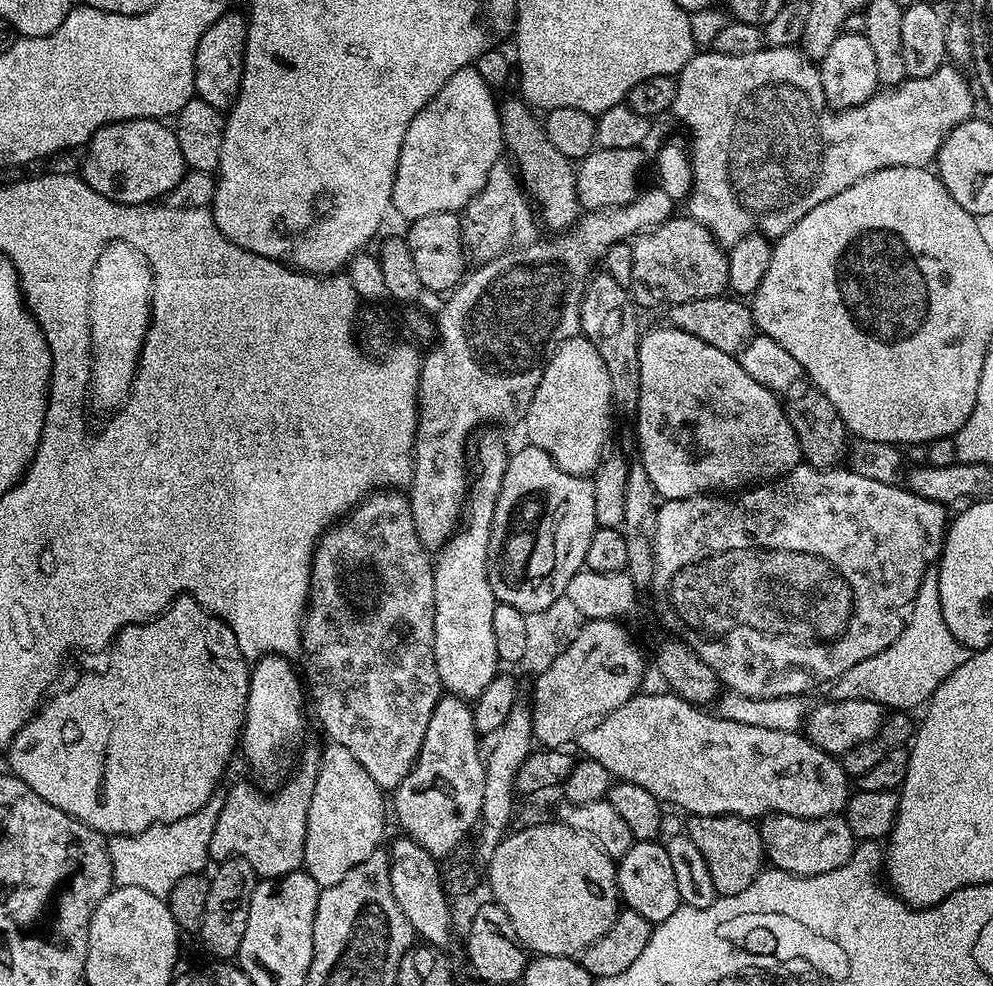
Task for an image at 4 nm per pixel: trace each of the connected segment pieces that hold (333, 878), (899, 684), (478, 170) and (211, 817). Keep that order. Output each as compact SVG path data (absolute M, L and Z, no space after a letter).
M325 743L318 756L316 785L308 807L308 833L304 847L303 871L318 882L320 889L334 886L346 870L358 866L381 843L384 834L385 793L366 774L365 768L346 750L346 746Z
M928 571L922 578L918 594L904 621L902 634L878 654L850 666L831 685L831 695L837 700L872 700L877 706L888 708L916 708L927 705L934 690L947 676L954 674L970 655L942 618L940 605L940 578L935 571Z
M479 67L458 70L410 122L392 187L392 208L405 216L405 221L439 212L459 213L486 186L494 162L502 159L500 151L506 148L500 104L488 84L489 77L482 75Z
M213 798L209 800L202 810L190 814L186 818L178 818L169 824L155 824L146 830L142 830L137 836L113 836L108 840L108 853L110 854L110 866L112 867L112 882L117 888L126 886L138 886L138 890L146 890L150 894L164 898L178 879L186 875L203 873L204 863L209 863L207 852L209 836L213 833L216 818L220 813L221 801Z

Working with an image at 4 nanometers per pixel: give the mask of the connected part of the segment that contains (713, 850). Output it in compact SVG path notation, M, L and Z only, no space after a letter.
M723 814L721 816L695 816L686 828L686 835L702 850L702 858L706 858L706 866L710 866L710 878L714 878L717 897L733 896L754 878L760 875L762 865L765 863L766 853L764 843L760 837L760 831L757 825L751 819L735 814Z

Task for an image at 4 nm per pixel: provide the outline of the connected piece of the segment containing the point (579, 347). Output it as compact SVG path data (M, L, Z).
M581 334L562 342L548 357L542 382L534 390L522 428L528 431L527 443L548 454L563 472L587 477L595 473L606 451L604 439L612 424L612 408L614 401L606 362L602 362L598 350Z

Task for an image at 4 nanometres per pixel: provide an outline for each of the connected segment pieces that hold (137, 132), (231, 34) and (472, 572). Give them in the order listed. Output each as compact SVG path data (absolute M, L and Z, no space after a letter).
M139 119L101 125L86 145L92 160L85 162L81 179L103 197L120 204L145 204L167 195L183 177L186 165L175 131L164 124L159 119Z
M225 11L205 30L194 58L195 95L210 106L227 110L236 103L244 77L244 43L248 41L248 21L243 15Z
M488 506L480 508L472 517L470 516L467 517L466 525L460 531L457 531L456 535L444 545L439 553L439 556L441 555L440 561L434 564L434 575L432 577L434 582L434 654L436 655L438 678L445 693L451 694L464 702L475 702L483 694L490 682L498 675L496 667L501 663L498 658L498 650L494 650L494 606L498 601L492 593L492 587L488 581L488 538L492 529L492 508Z

